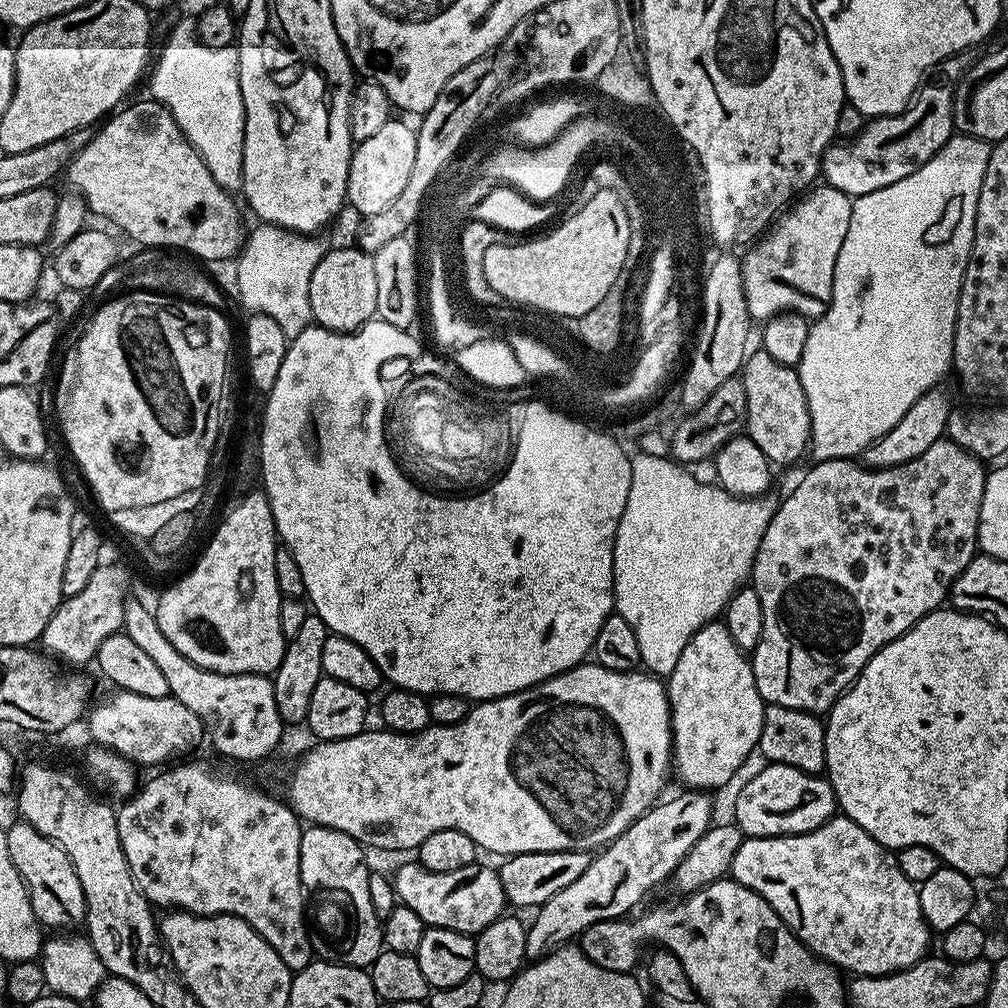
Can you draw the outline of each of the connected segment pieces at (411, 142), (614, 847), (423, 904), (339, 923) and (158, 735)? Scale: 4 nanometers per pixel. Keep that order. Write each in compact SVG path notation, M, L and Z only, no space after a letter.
M393 118L373 134L366 142L356 144L350 158L350 170L346 190L347 203L353 204L360 211L361 217L373 216L389 208L406 190L406 181L410 178L410 170L414 170L414 154L416 153L416 128L403 124L399 118Z
M684 790L673 800L667 798L653 803L618 838L614 838L592 856L590 866L582 878L570 882L554 898L535 909L532 924L527 925L526 957L535 962L553 946L572 942L590 926L607 920L618 920L628 912L647 892L667 881L678 862L690 854L690 846L712 827L712 800L707 791Z
M412 860L399 866L392 876L392 883L401 905L414 910L427 927L450 929L471 936L479 935L502 916L508 904L499 871L478 862L458 870L430 872L419 861Z
M308 826L300 833L300 877L308 895L306 916L314 925L316 939L314 952L321 961L367 969L384 948L382 922L375 916L373 903L370 900L368 881L370 868L364 865L364 852L362 845L354 838L350 838L350 834L342 834L342 830Z
M133 692L114 694L95 705L87 717L92 742L99 747L108 748L138 766L163 765L170 758L190 753L201 744L202 738L205 739L206 729L198 716L169 695L146 698Z

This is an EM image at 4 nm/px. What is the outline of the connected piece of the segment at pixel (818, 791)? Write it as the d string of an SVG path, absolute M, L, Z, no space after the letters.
M771 762L763 765L761 772L756 772L740 788L736 796L736 816L734 823L744 832L745 837L753 836L797 836L812 832L820 828L827 820L837 815L838 805L836 795L830 786L830 782L815 772L803 772L794 766L785 764L773 764Z

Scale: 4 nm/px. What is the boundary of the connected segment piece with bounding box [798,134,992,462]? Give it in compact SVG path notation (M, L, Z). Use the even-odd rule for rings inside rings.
M967 134L953 135L930 158L930 162L923 164L914 174L893 182L890 186L882 186L882 190L874 190L874 194L862 194L852 202L850 226L846 229L846 238L842 242L842 250L838 250L838 262L834 266L834 286L832 300L828 309L809 327L806 338L806 350L802 350L802 358L798 365L802 390L806 394L806 402L810 410L812 423L812 442L810 456L813 461L842 460L856 458L872 445L875 440L883 438L887 432L894 430L898 422L902 422L902 414L922 398L931 388L941 383L944 375L949 375L952 368L952 343L956 329L956 307L960 297L960 287L964 271L968 265L968 255L974 242L976 233L976 211L978 210L978 194L982 190L982 178L986 174L986 162L990 162L992 144L986 140L979 140L977 136Z

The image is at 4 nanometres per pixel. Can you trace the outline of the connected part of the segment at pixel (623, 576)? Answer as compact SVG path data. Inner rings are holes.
M643 454L631 457L632 477L630 478L630 494L626 498L626 510L622 510L622 518L618 522L616 541L614 542L614 570L612 571L612 595L614 608L619 616L630 622L630 630L634 630L634 638L638 638L638 650L640 651L640 663L647 671L657 678L667 678L678 666L678 654L690 642L690 638L704 624L711 624L723 613L728 605L728 600L751 577L752 563L756 557L758 546L762 542L762 534L766 526L770 526L770 518L776 512L777 501L771 500L771 495L741 498L731 496L725 488L715 483L703 484L691 476L687 467L681 466L672 458L654 458Z

